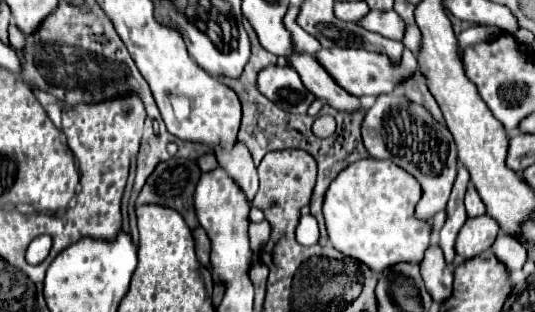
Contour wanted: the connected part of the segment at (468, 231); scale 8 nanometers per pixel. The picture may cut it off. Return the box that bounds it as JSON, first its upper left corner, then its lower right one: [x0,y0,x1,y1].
[455,214,499,258]

